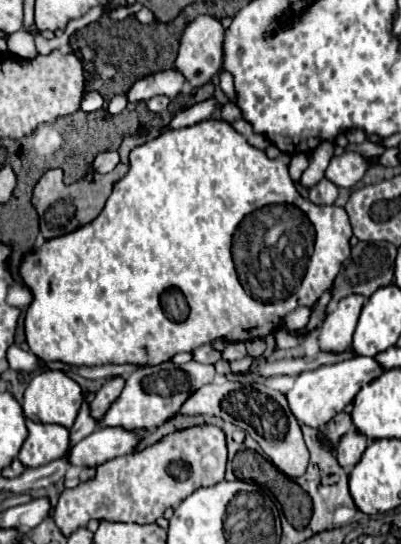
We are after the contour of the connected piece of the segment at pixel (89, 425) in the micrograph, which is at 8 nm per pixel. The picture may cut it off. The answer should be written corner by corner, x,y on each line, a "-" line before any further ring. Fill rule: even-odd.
84,403
82,409
80,409
80,413
78,413
78,417
76,417
74,427
70,429
70,445
68,445
68,451
70,451
80,439
88,437
94,429
96,429
96,425
94,425
94,421
92,421
92,417
90,417
88,403

